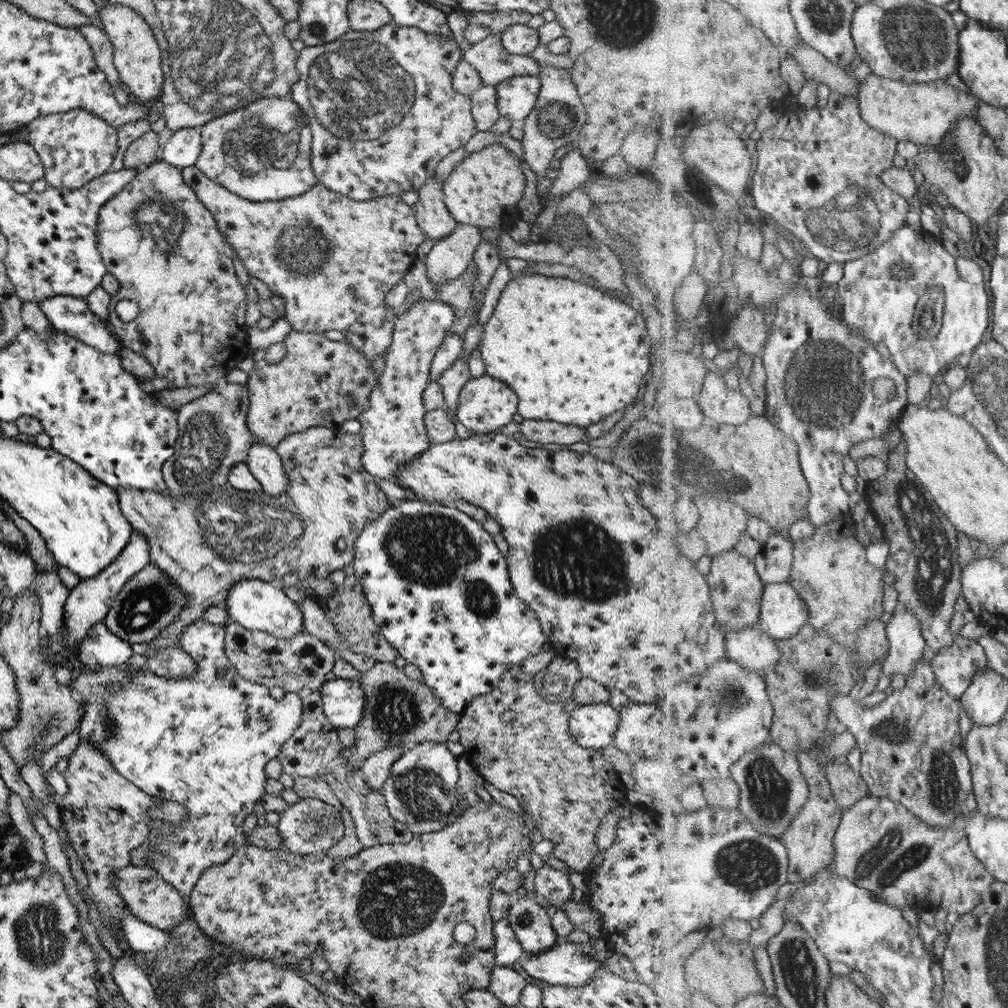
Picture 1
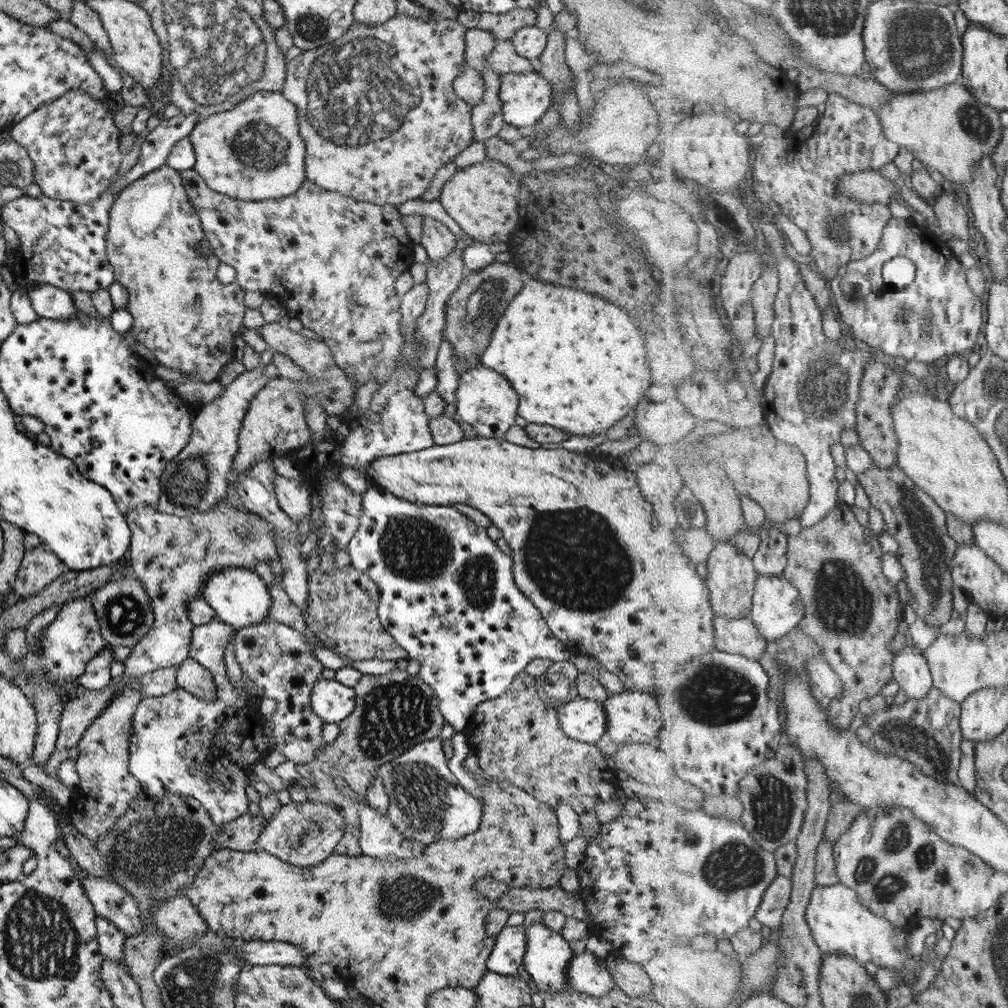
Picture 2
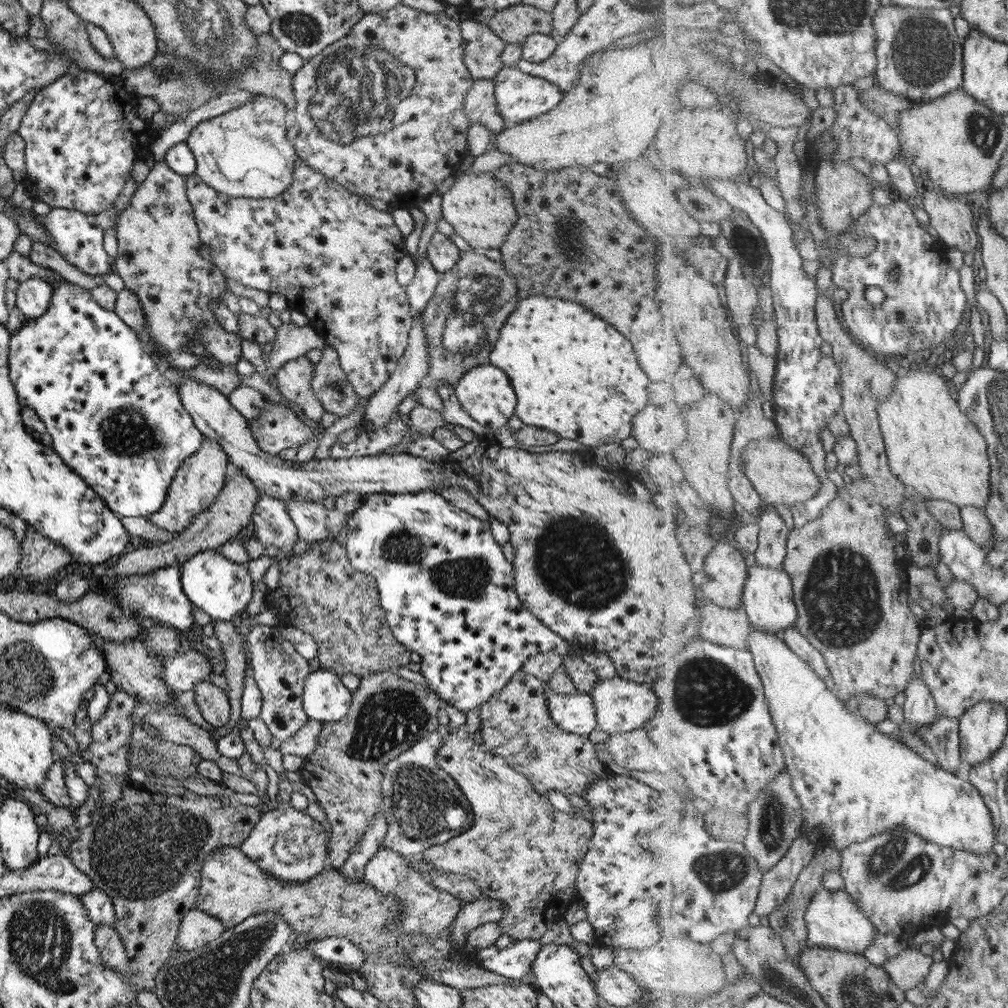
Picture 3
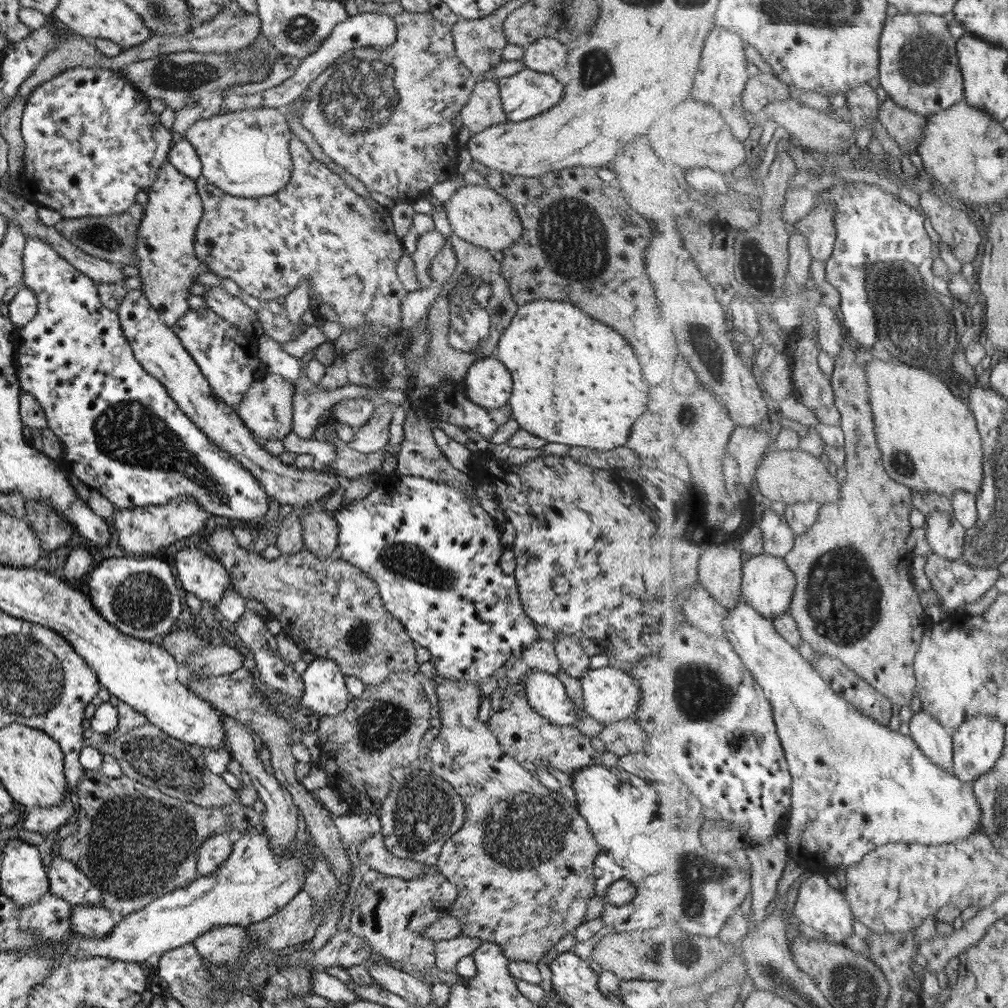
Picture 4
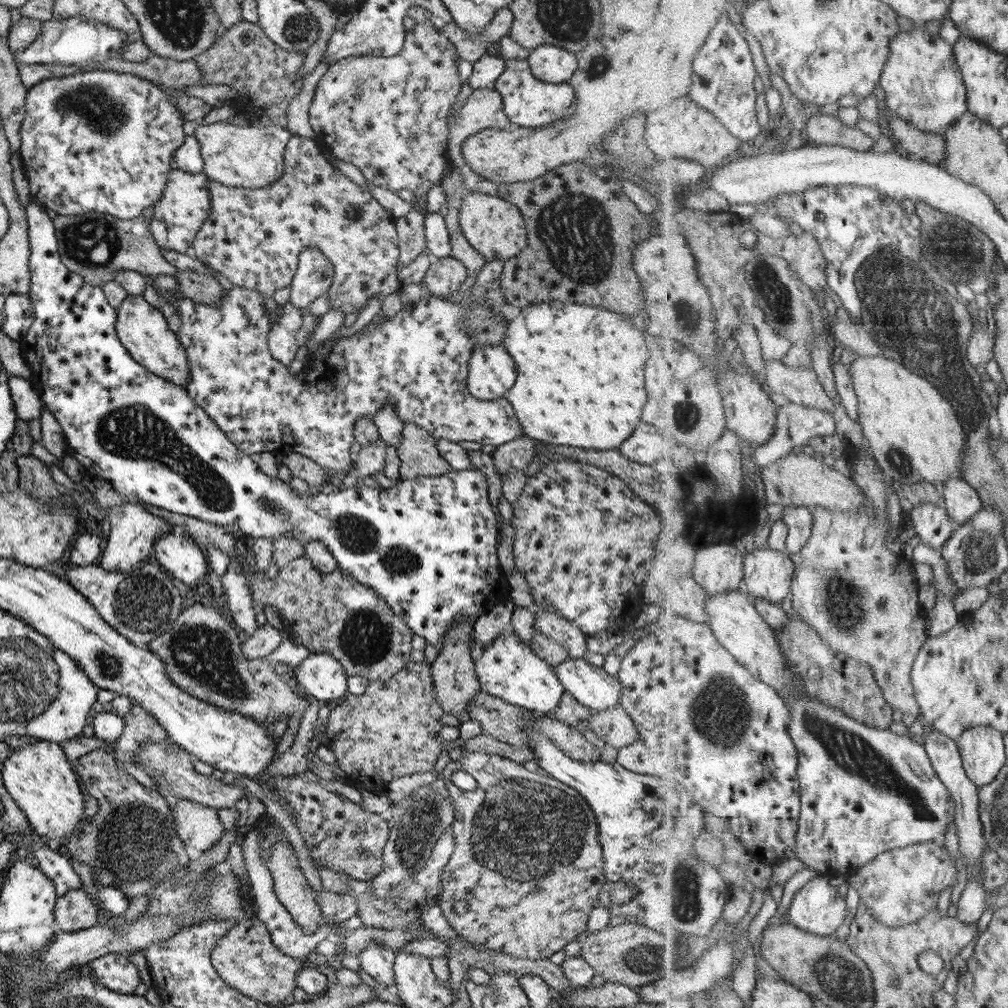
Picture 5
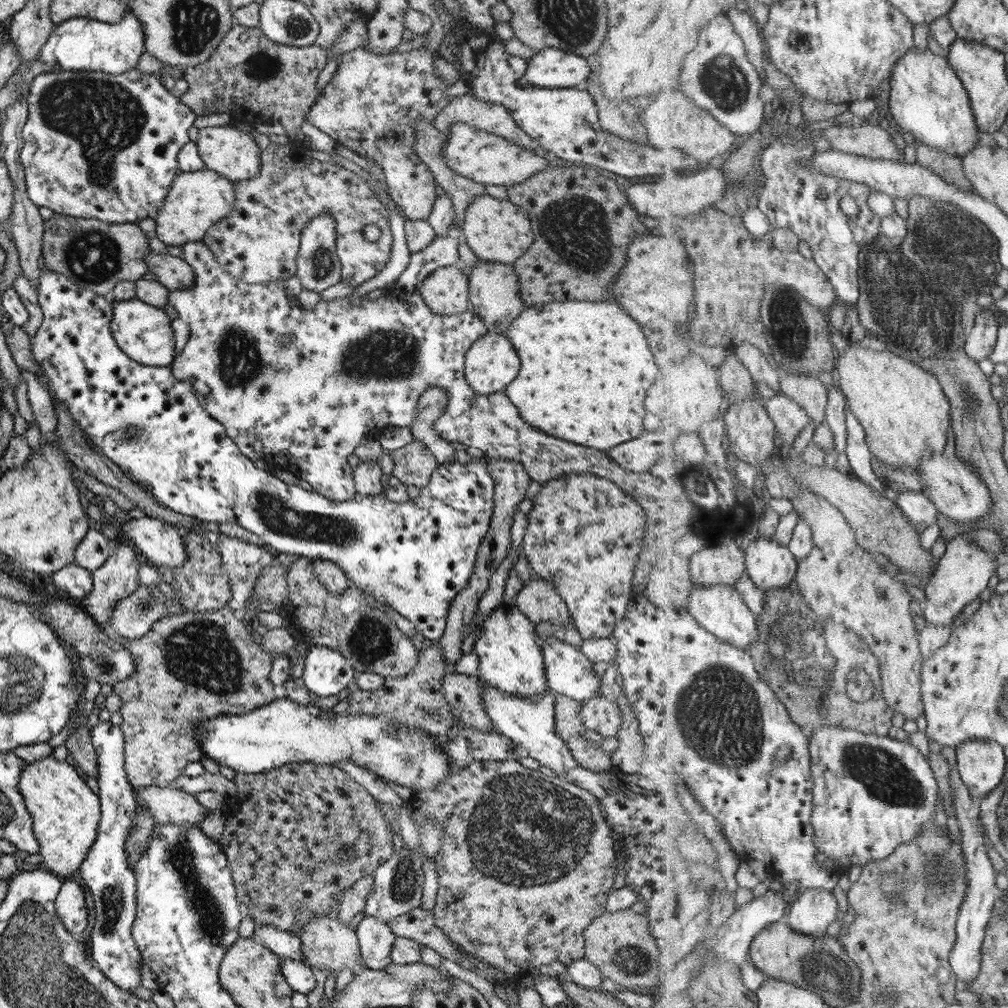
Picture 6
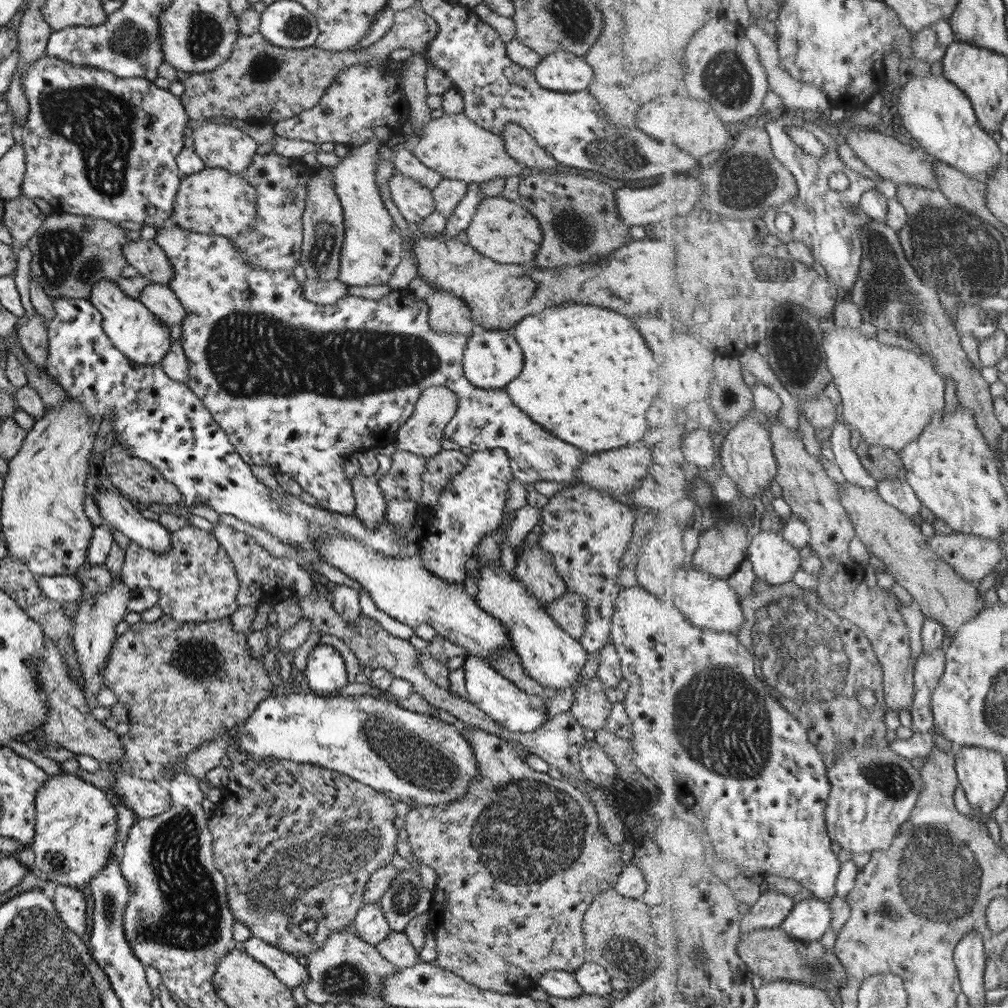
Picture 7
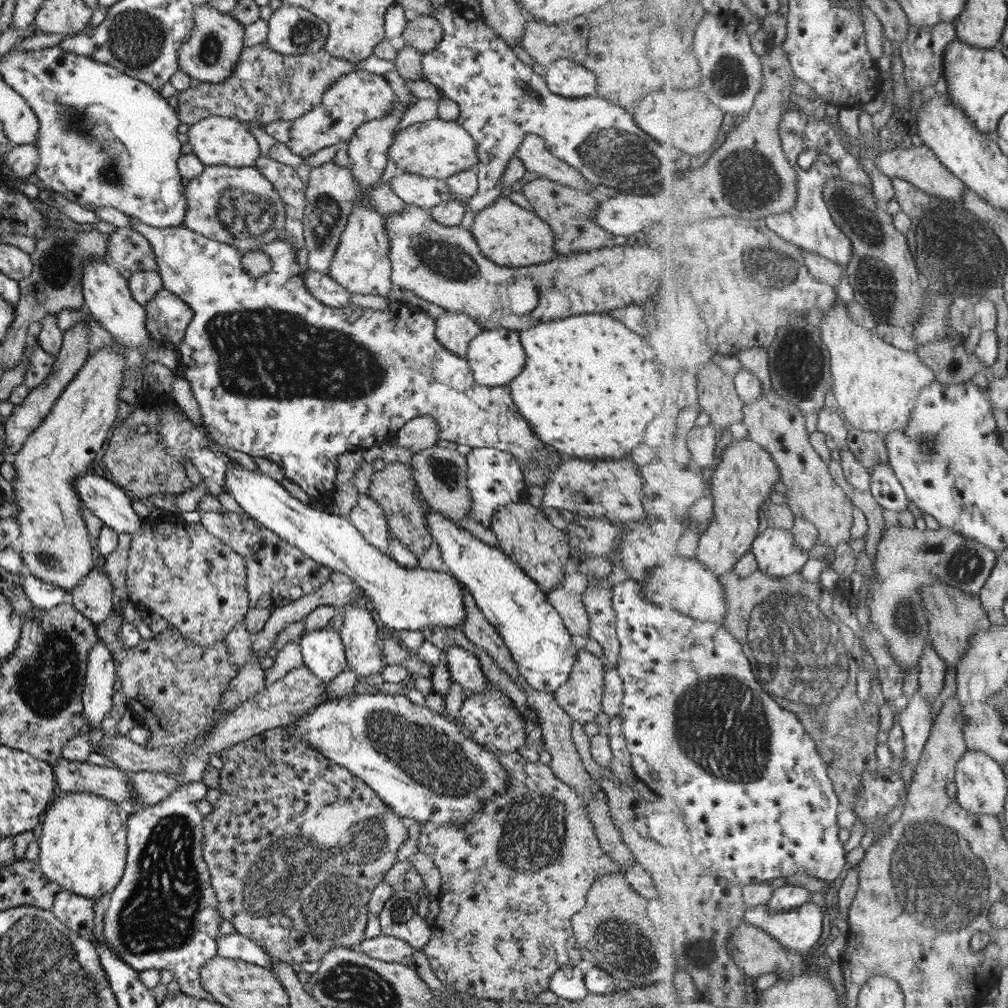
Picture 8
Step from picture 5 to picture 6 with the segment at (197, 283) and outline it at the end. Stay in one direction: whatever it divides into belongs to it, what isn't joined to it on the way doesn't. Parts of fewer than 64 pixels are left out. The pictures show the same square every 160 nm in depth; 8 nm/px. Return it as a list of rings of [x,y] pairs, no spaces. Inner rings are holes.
[[[149,251],[142,256],[148,271],[155,275],[154,280],[168,291],[186,289],[194,285],[193,269],[179,257]]]

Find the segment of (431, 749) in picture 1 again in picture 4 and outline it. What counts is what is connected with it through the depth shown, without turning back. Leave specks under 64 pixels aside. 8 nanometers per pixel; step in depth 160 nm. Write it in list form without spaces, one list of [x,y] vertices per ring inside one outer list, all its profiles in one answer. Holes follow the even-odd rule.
[[[398,766],[391,771],[391,778],[390,789],[377,814],[383,846],[395,858],[414,862],[433,859],[446,838],[463,824],[461,797],[442,778],[417,766]]]

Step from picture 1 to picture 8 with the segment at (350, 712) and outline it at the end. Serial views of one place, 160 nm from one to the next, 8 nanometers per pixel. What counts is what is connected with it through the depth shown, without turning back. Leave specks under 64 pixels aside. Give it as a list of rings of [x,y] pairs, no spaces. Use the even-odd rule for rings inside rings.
[[[321,627],[304,632],[298,642],[302,663],[321,681],[346,670],[344,646],[336,630]]]

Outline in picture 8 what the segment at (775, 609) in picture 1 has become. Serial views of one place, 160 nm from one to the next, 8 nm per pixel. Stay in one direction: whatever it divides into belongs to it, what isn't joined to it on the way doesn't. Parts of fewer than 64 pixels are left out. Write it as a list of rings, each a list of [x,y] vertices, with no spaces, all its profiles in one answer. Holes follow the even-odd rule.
[[[767,527],[758,535],[753,551],[759,570],[773,577],[800,574],[811,559],[807,550],[797,544],[793,531],[775,527]]]

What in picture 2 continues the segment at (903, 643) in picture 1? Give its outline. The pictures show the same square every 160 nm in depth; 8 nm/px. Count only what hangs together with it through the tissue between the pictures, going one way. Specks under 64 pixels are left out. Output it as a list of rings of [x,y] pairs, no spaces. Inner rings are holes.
[[[905,646],[897,651],[894,662],[894,680],[907,698],[923,700],[934,687],[934,678],[922,650]]]

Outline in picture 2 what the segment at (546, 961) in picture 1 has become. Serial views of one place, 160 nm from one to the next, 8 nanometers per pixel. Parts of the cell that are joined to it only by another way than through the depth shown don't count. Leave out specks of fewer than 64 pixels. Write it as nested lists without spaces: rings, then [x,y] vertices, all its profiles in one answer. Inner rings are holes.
[[[587,951],[573,953],[565,969],[565,982],[573,991],[601,998],[616,985],[605,968],[605,961]]]

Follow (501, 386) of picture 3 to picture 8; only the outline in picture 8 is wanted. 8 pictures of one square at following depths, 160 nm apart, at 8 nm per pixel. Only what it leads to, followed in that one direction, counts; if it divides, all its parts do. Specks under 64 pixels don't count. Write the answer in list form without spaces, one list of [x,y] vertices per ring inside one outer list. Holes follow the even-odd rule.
[[[504,328],[482,330],[474,336],[467,345],[465,359],[472,380],[481,386],[505,386],[516,374],[521,372],[525,362],[525,353],[521,346],[518,331]]]

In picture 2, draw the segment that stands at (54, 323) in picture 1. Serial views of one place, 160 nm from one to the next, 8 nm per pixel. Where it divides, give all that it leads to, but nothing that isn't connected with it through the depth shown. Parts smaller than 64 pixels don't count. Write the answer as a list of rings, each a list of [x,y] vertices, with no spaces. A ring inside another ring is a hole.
[[[35,285],[21,289],[26,293],[31,308],[41,318],[67,320],[76,311],[66,290],[51,285]]]

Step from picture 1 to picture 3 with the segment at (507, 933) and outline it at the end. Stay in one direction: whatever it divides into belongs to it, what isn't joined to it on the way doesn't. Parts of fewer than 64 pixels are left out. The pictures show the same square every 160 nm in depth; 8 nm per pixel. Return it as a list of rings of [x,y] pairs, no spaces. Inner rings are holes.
[[[531,939],[511,942],[503,950],[497,950],[494,946],[489,946],[485,949],[476,950],[474,963],[483,970],[495,972],[495,974],[505,976],[511,981],[519,981],[531,973],[531,962],[539,948],[539,942]]]

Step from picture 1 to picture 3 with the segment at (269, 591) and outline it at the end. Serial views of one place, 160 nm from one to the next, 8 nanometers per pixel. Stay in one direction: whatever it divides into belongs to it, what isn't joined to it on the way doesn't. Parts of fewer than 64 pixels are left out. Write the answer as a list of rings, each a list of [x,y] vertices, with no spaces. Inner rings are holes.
[[[206,550],[187,558],[180,568],[179,580],[183,594],[211,619],[229,621],[245,610],[252,592],[251,578],[245,565],[231,562],[220,553],[215,553],[215,550]]]

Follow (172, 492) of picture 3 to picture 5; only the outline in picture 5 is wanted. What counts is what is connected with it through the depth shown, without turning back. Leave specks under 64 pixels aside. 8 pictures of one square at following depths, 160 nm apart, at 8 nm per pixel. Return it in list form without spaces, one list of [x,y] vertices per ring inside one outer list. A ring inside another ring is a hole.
[[[121,503],[119,506],[101,509],[101,512],[107,516],[110,524],[110,529],[103,535],[102,554],[97,561],[98,566],[105,571],[128,572],[135,566],[142,564],[153,552],[154,540],[163,533],[173,530],[173,526],[167,524],[162,518],[149,514],[143,510],[143,507],[135,503]]]

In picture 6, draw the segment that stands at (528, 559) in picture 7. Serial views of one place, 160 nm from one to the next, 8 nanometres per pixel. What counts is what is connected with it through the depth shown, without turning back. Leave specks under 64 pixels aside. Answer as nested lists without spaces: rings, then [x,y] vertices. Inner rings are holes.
[[[532,575],[531,581],[525,582],[514,596],[512,605],[533,625],[547,620],[559,626],[573,625],[556,586]]]

